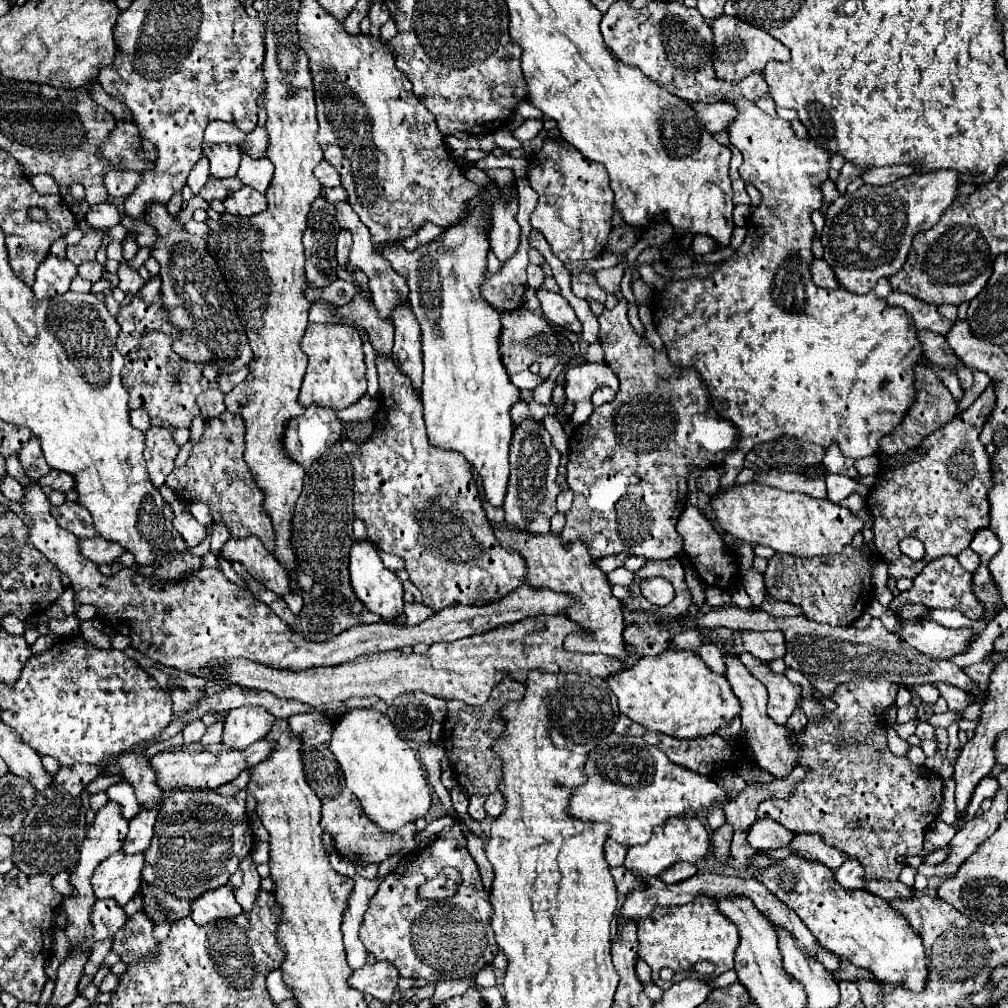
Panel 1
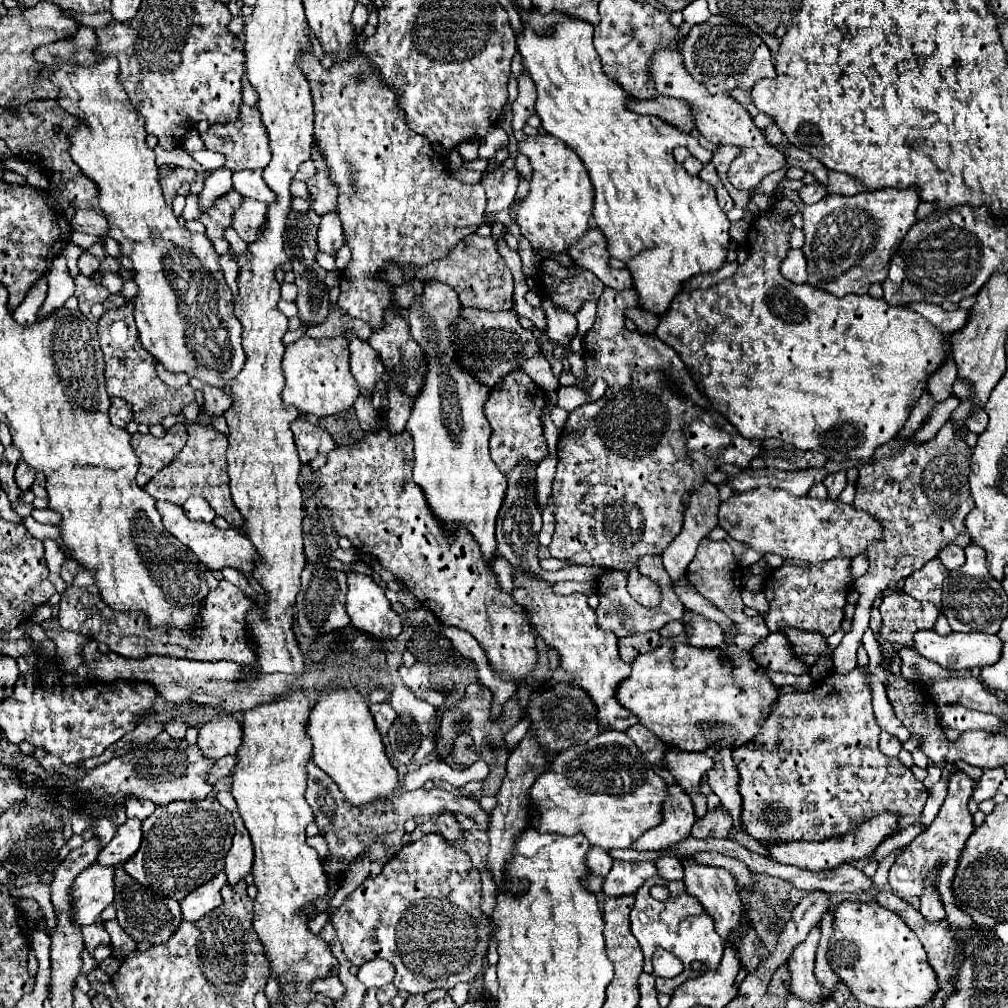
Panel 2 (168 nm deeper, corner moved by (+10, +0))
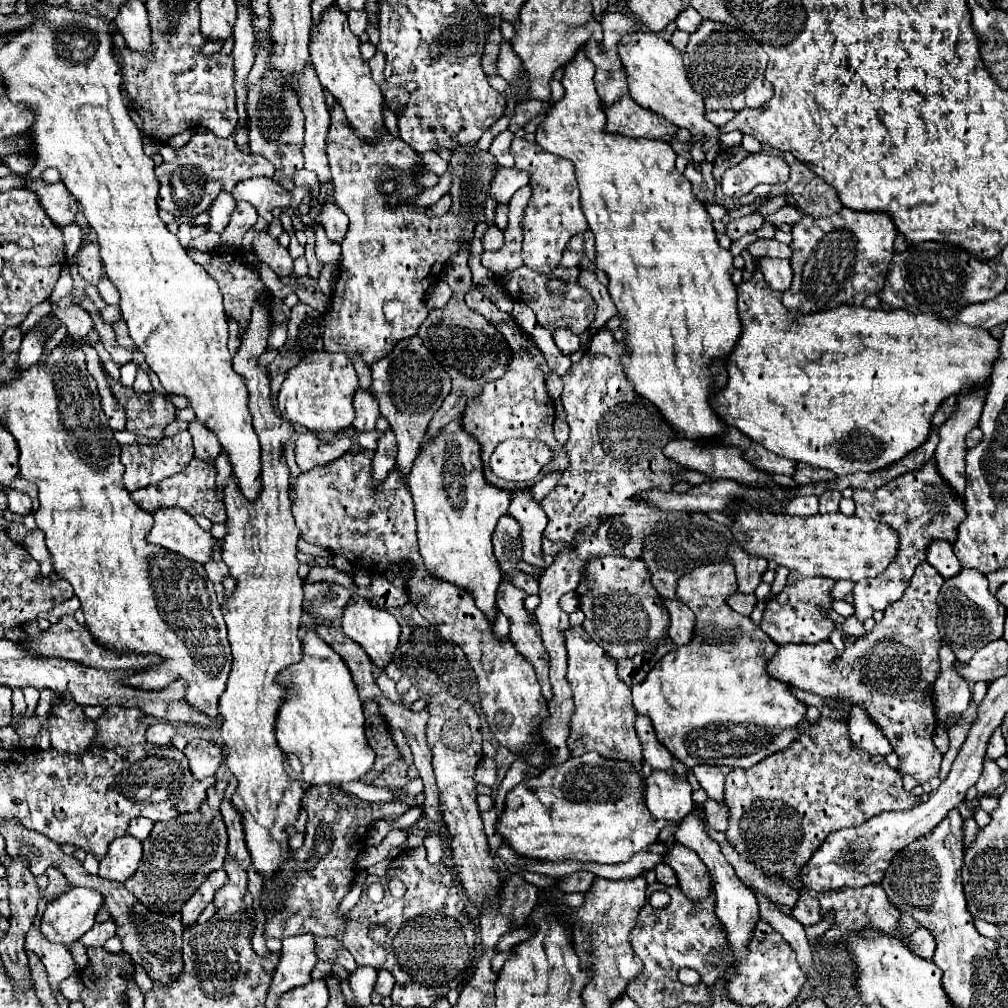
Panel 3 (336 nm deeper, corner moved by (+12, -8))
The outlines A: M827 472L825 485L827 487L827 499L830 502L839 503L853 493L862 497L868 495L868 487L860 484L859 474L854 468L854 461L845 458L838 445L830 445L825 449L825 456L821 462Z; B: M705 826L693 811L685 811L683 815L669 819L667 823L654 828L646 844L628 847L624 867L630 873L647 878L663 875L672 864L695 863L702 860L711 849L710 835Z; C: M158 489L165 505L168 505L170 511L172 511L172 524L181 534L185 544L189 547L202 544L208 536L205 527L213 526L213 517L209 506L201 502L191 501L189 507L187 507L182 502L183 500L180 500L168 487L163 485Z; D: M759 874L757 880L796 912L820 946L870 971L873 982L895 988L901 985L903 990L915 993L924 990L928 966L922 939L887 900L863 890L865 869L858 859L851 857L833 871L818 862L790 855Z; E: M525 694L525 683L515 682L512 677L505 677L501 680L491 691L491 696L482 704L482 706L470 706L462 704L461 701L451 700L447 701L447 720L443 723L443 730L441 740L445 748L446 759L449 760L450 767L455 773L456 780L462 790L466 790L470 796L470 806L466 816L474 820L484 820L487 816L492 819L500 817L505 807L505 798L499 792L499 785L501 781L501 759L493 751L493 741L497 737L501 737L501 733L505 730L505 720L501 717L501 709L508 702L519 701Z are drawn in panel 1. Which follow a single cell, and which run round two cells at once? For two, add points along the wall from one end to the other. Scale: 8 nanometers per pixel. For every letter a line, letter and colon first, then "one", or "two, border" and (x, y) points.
A: two, border (827, 473), (839, 473), (857, 479)
B: one
C: two, border (188, 507), (191, 515), (205, 526)
D: two, border (834, 871), (833, 876), (845, 889), (862, 889)
E: two, border (498, 791), (494, 791), (484, 801), (484, 808), (488, 815)

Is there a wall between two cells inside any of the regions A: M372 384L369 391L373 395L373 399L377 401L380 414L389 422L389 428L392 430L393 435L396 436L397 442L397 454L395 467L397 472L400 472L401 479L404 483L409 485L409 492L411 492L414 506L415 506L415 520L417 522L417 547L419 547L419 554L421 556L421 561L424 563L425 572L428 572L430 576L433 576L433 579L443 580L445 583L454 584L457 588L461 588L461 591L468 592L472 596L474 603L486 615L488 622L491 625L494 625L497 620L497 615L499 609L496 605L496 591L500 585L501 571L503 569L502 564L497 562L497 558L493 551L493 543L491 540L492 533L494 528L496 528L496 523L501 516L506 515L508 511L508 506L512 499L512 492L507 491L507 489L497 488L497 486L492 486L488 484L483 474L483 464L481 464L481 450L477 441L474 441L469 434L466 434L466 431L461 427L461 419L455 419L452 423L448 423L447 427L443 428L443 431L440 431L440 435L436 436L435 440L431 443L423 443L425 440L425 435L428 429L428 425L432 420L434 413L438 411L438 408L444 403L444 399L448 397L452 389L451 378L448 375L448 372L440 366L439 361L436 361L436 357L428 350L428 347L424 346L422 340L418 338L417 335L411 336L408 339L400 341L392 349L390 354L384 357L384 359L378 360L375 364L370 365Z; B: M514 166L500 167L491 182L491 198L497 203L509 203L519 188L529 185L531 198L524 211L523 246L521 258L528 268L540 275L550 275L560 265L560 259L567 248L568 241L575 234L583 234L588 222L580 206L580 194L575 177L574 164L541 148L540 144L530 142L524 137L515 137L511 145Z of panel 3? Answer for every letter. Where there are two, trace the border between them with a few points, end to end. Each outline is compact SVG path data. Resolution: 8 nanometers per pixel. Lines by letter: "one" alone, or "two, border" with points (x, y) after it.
A: two, border (423, 443), (411, 466), (406, 479), (407, 482)
B: two, border (514, 167), (525, 169), (530, 174), (529, 184)

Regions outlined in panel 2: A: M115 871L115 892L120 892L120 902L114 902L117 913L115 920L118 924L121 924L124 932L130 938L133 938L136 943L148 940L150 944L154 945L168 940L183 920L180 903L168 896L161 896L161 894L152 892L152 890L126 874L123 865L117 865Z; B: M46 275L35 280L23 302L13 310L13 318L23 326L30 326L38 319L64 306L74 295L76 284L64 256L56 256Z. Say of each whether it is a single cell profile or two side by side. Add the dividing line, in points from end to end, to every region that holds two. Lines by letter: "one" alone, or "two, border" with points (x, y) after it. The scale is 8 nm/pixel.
A: one
B: two, border (45, 275), (48, 287), (45, 299), (38, 313), (39, 316)

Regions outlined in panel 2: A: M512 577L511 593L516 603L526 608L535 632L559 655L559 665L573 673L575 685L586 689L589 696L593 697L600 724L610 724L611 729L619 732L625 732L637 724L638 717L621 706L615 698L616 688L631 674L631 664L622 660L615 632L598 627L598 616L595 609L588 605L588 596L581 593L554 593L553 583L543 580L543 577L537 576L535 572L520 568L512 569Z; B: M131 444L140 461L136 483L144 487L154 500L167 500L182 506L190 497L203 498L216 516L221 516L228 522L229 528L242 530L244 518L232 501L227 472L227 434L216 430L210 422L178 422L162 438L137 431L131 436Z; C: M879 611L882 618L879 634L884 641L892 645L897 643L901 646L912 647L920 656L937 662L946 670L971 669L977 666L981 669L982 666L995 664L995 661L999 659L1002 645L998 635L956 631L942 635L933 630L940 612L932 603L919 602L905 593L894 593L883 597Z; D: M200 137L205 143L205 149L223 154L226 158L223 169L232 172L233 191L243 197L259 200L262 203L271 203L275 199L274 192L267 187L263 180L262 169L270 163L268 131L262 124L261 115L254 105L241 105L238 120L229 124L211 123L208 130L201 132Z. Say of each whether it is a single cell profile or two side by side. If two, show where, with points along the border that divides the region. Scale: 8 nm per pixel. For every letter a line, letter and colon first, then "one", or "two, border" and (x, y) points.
A: one
B: two, border (186, 424), (187, 436), (183, 446), (144, 486)
C: two, border (932, 629), (918, 629), (912, 635), (912, 647)
D: two, border (261, 170), (259, 168), (240, 169), (232, 173)

